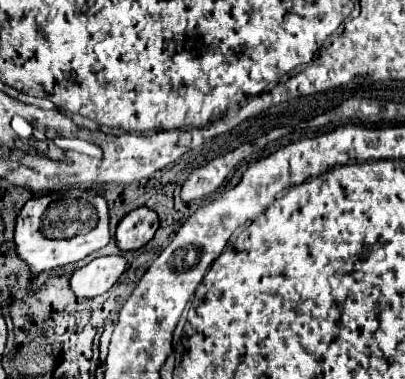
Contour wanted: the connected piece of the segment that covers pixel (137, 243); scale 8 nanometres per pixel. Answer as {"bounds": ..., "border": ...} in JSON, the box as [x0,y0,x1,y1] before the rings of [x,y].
{"bounds":[117,207,159,251],"border":[[[139,207],[123,217],[123,221],[117,227],[117,247],[121,251],[133,251],[141,249],[157,231],[159,217],[149,207]]]}

